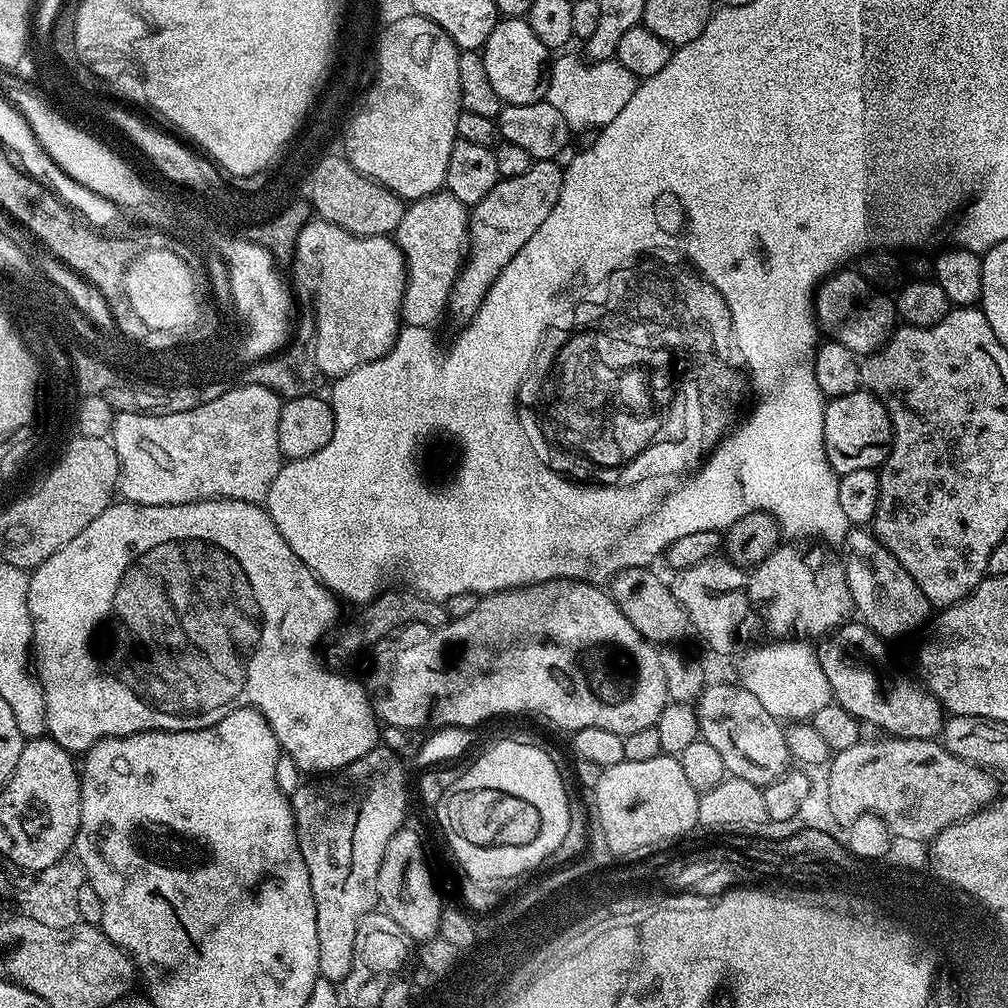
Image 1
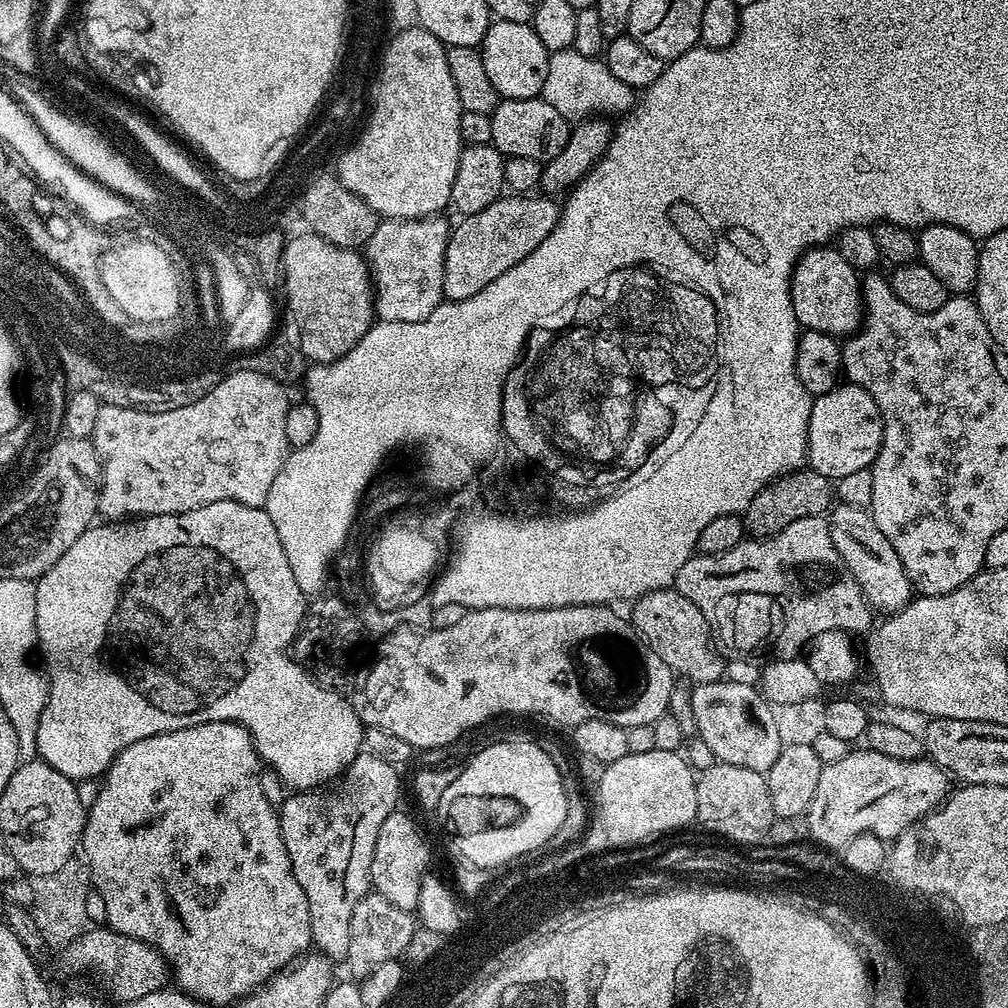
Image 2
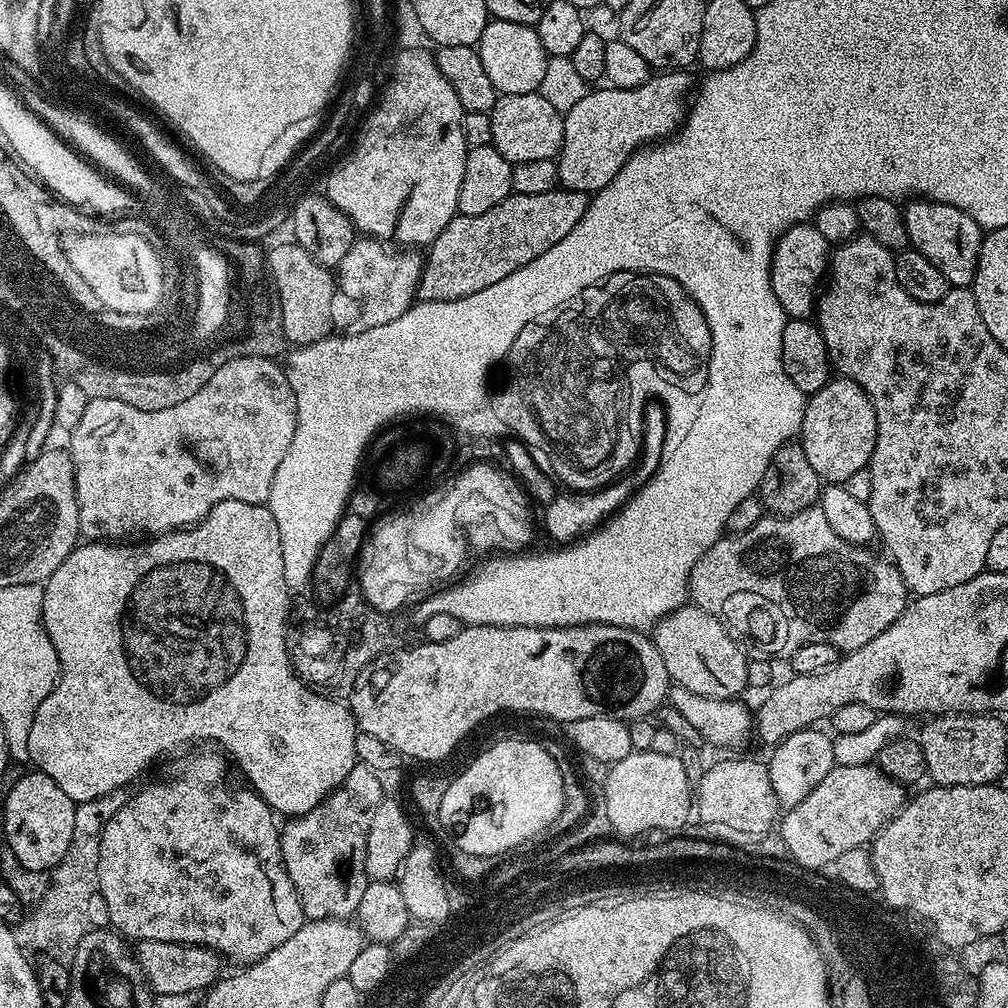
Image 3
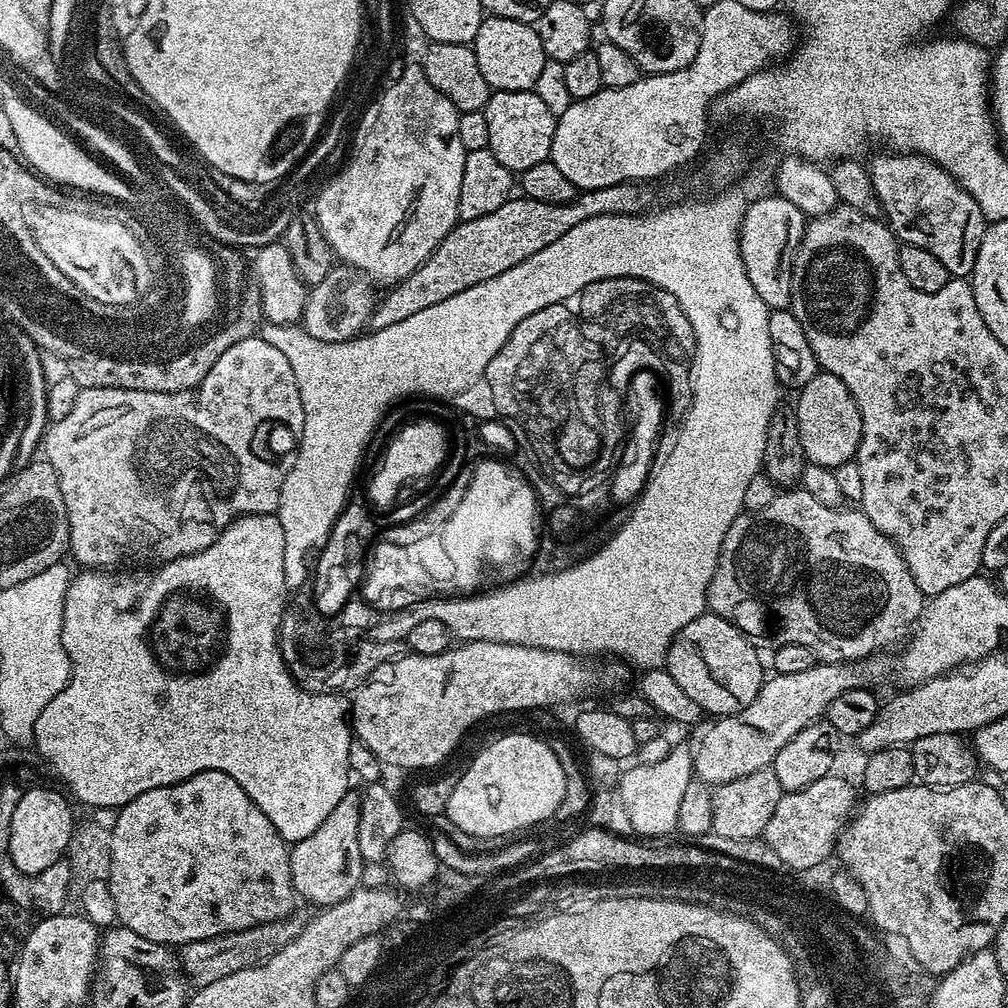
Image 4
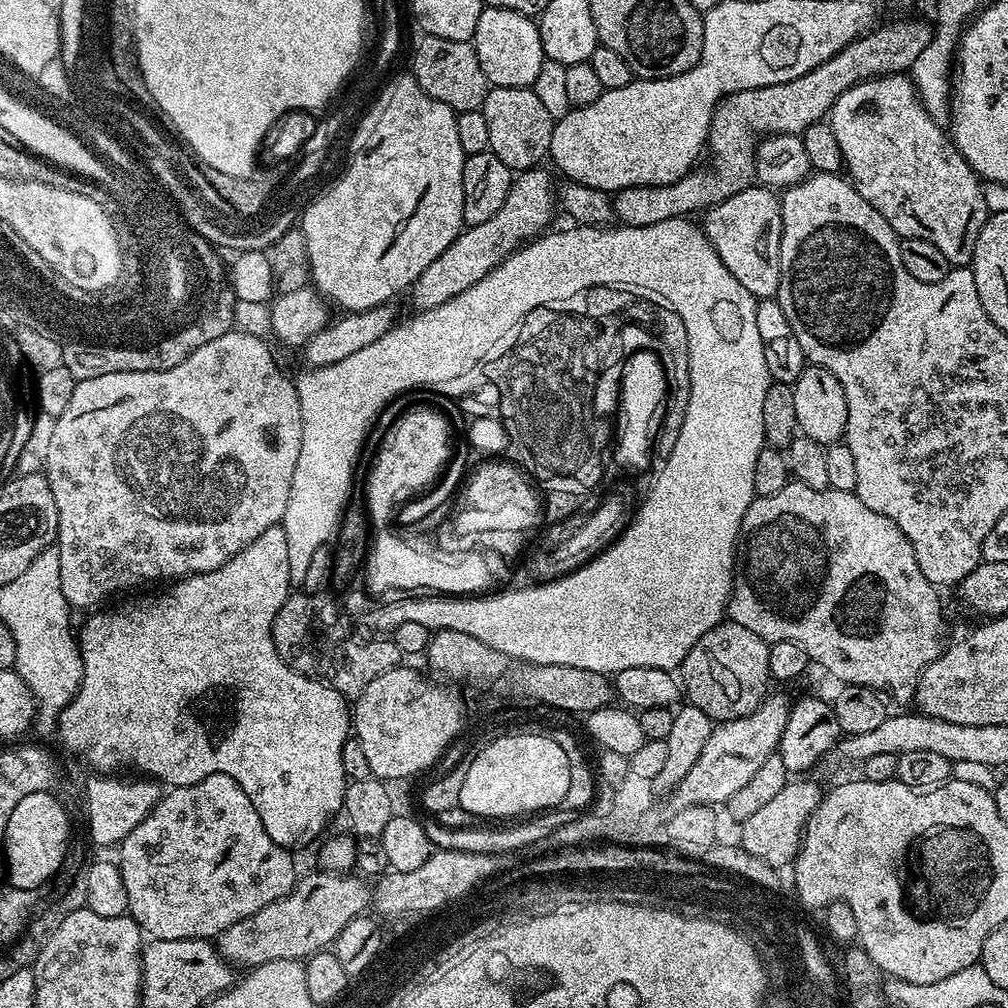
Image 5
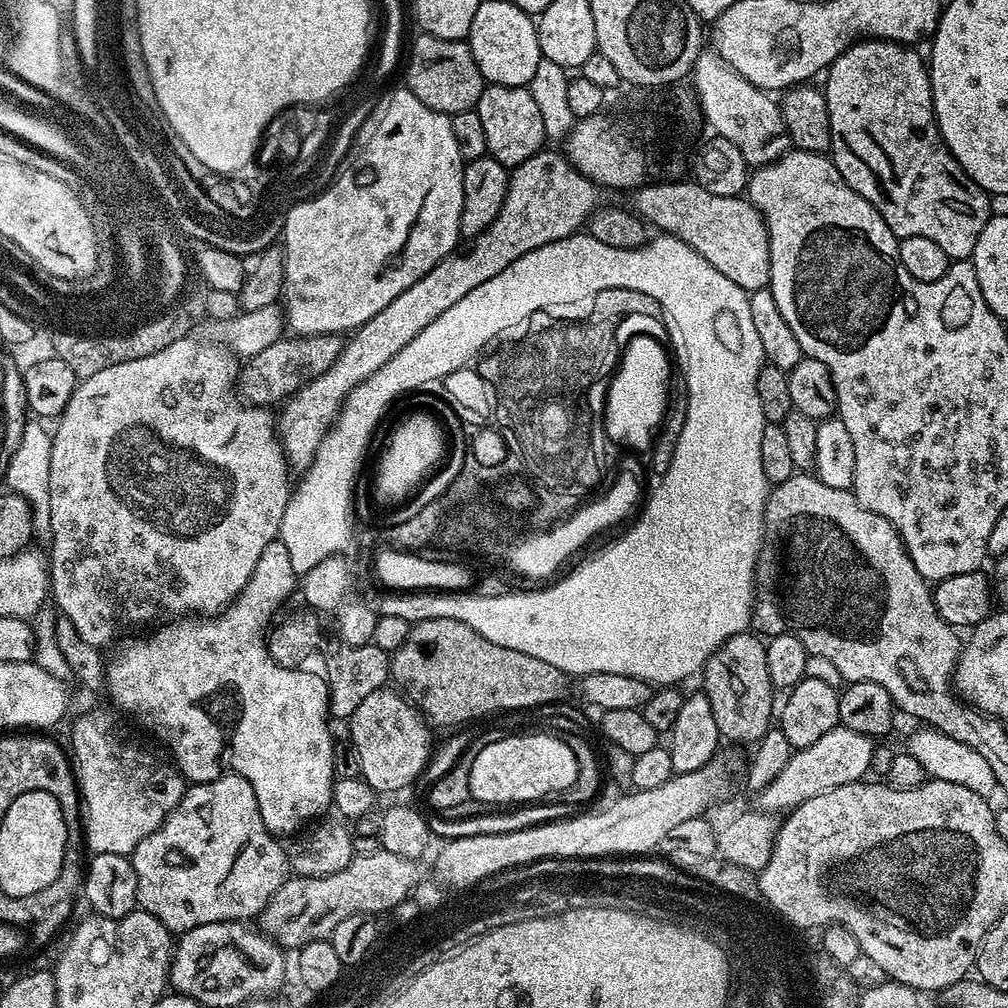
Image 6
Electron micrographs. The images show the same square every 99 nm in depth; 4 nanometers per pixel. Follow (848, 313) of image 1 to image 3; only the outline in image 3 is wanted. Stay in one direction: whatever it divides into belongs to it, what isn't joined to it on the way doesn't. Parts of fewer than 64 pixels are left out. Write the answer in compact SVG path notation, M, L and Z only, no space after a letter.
M815 223L795 224L780 236L776 247L772 249L770 286L774 290L774 298L778 298L778 306L782 306L785 317L807 320L813 315L818 299L818 285L825 275L829 259L829 242L822 238L822 234L818 234Z

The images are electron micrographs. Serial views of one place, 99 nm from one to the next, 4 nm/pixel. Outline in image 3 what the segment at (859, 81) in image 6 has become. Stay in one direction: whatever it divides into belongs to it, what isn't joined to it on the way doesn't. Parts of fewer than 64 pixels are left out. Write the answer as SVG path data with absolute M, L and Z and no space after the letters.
M916 198L909 204L912 205L903 209L909 245L918 254L930 258L930 262L934 262L934 266L938 266L938 270L946 274L952 288L969 287L976 276L980 257L982 230L978 222L974 222L968 212L937 200Z

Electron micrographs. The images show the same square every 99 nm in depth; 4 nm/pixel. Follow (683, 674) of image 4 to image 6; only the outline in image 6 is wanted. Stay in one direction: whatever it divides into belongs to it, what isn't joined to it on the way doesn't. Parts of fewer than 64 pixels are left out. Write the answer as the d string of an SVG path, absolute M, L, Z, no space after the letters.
M751 631L734 634L704 663L702 691L710 698L710 708L714 710L714 722L718 722L718 730L725 741L733 740L736 744L755 745L774 724L774 708L772 712L772 695L774 689L770 682L770 670L766 670L765 641L759 635L752 636Z

